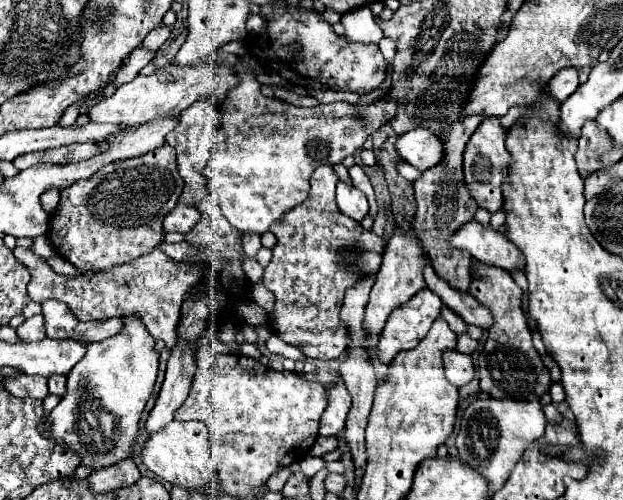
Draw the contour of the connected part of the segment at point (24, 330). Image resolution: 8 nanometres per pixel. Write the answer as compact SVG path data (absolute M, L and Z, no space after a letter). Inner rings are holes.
M34 315L34 317L26 319L16 329L16 333L18 333L20 341L40 341L40 339L44 339L46 333L44 333L44 319L42 319L42 315Z

